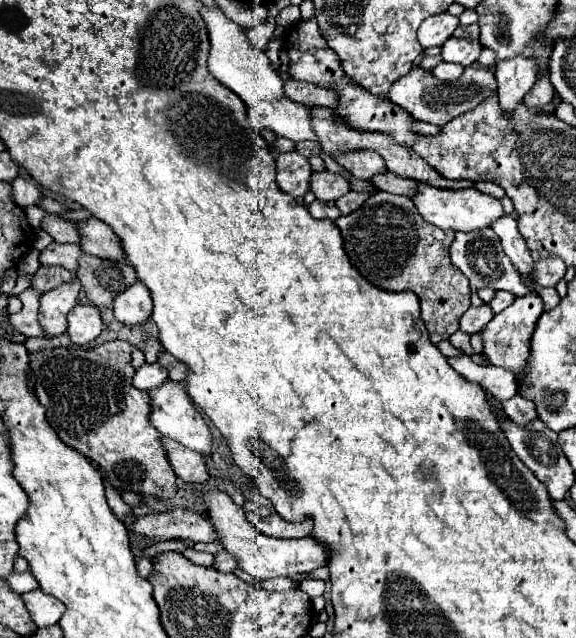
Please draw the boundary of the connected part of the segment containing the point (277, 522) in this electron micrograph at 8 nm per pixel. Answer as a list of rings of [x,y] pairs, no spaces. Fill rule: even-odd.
[[[270,514],[266,518],[262,518],[262,522],[256,526],[262,534],[266,536],[276,536],[276,538],[302,538],[310,534],[310,528],[314,524],[310,524],[310,520],[302,520],[302,524],[290,524],[286,520],[282,520],[282,516],[278,514]]]

